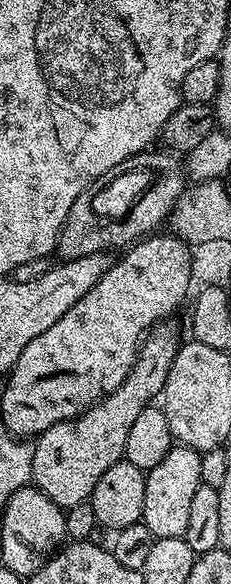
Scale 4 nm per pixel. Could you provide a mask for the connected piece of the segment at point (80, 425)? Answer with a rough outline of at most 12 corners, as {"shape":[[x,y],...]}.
{"shape":[[154,324],[129,377],[36,437],[32,483],[62,510],[123,459],[178,347]]}

